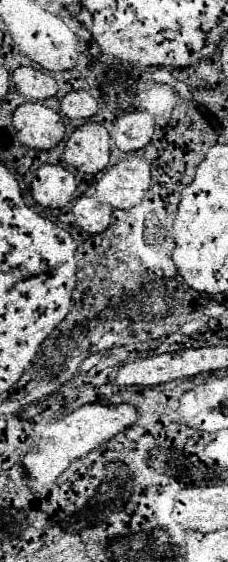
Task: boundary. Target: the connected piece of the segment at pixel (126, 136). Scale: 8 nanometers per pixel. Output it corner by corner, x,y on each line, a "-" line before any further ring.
131,111
119,117
113,129
113,139
117,149
121,151
133,151
141,149
149,143
153,137
153,117
147,111

